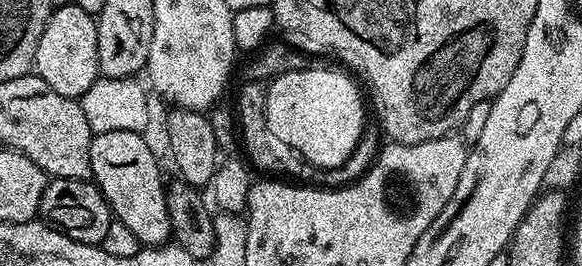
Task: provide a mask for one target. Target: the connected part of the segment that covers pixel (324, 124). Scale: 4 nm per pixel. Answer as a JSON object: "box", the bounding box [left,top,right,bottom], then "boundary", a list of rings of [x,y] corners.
{"box":[266,68,368,171],"boundary":[[[315,68],[300,72],[284,72],[284,76],[269,79],[266,86],[266,119],[272,136],[276,136],[276,140],[284,140],[284,144],[288,144],[288,148],[292,148],[304,160],[317,166],[319,171],[337,171],[338,166],[344,165],[345,162],[347,165],[353,159],[354,150],[362,138],[362,131],[368,125],[366,110],[362,107],[364,94],[359,83],[349,73],[338,70]]]}

